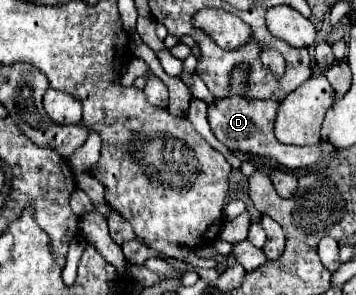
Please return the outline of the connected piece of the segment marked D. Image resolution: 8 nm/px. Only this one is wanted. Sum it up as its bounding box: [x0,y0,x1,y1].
[208,68,322,170]

